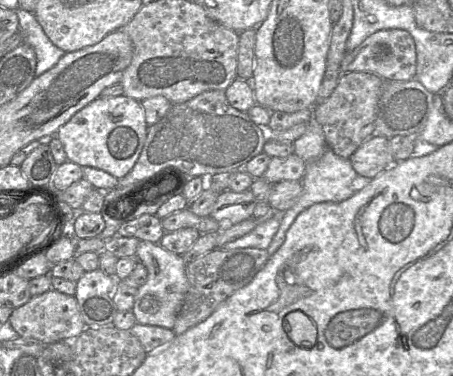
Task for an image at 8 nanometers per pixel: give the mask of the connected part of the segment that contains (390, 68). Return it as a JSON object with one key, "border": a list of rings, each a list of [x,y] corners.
{"border":[[[379,30],[367,37],[351,52],[346,52],[340,69],[342,73],[373,73],[385,81],[408,81],[414,79],[416,75],[416,46],[414,39],[405,30]]]}

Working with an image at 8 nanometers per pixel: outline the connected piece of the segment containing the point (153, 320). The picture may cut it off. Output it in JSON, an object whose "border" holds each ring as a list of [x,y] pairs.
{"border":[[[150,241],[139,242],[136,259],[138,262],[143,263],[148,271],[146,282],[137,288],[131,310],[137,323],[172,329],[188,290],[187,263],[181,255],[166,250],[159,243]]]}

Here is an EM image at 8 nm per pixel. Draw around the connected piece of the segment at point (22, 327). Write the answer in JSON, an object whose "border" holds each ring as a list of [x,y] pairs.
{"border":[[[54,289],[32,296],[27,303],[13,309],[9,322],[21,337],[37,339],[43,344],[72,341],[86,327],[75,296],[69,296]]]}

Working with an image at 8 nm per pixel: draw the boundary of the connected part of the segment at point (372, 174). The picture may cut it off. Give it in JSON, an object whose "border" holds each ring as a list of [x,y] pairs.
{"border":[[[371,136],[349,158],[356,173],[373,179],[394,164],[389,139]]]}

